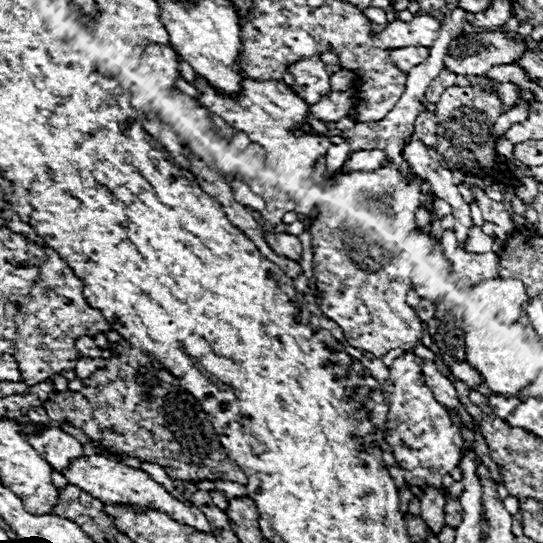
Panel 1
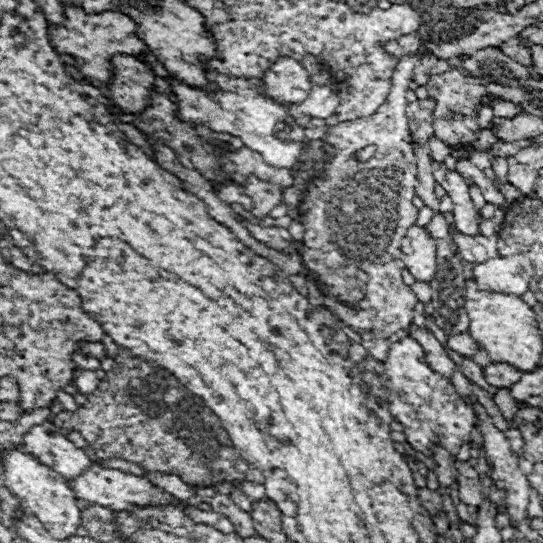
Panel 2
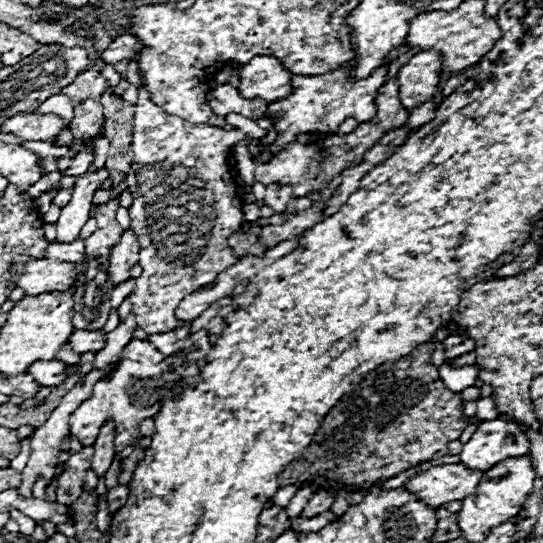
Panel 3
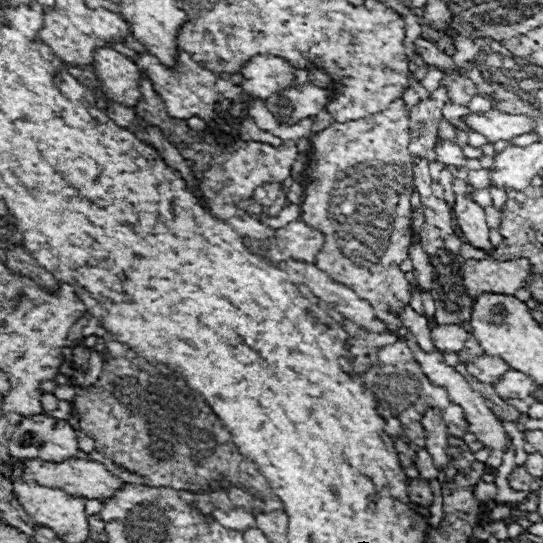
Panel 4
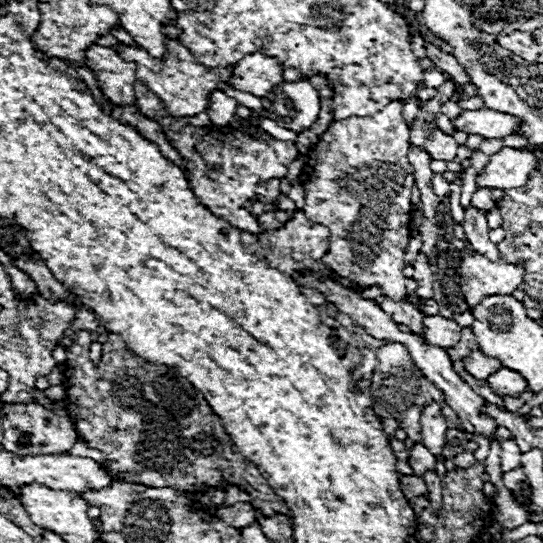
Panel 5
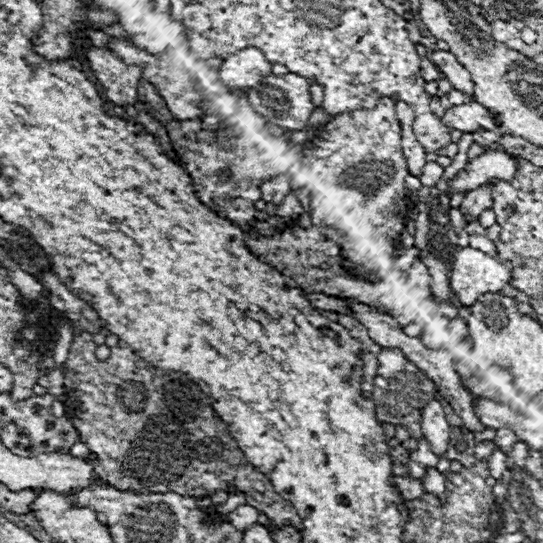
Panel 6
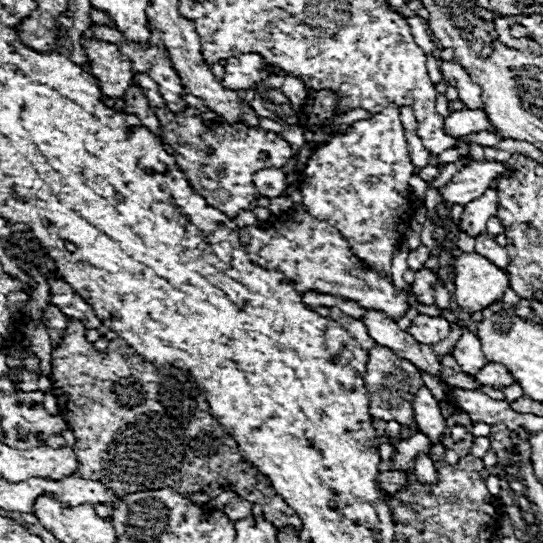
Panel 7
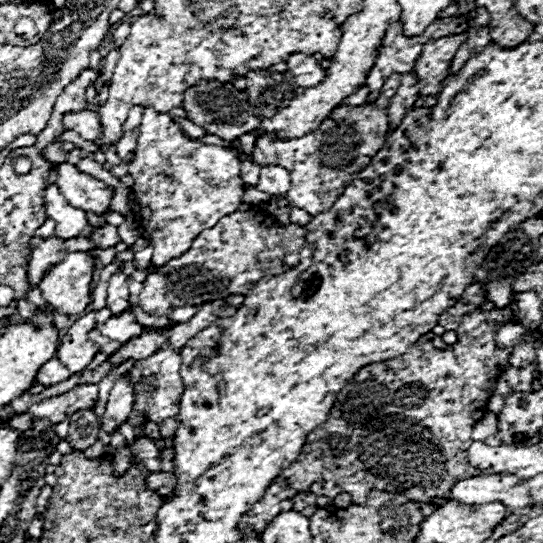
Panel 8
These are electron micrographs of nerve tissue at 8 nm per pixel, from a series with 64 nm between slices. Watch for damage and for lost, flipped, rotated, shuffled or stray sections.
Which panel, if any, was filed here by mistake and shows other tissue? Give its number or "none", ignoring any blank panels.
none

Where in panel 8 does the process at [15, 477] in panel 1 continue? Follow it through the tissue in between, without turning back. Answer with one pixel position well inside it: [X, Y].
[458, 526]

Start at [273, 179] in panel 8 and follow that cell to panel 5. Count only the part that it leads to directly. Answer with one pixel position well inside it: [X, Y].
[270, 191]

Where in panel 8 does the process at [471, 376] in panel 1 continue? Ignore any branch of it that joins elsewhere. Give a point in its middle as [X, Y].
[124, 327]

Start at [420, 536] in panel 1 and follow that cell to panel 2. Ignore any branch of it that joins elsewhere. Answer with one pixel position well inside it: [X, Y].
[432, 501]

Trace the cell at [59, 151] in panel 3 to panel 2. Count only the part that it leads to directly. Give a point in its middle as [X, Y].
[501, 149]

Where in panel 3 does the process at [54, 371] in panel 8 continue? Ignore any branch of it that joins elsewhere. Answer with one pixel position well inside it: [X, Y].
[22, 386]

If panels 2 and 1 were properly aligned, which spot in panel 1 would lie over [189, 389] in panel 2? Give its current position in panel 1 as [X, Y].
[183, 384]

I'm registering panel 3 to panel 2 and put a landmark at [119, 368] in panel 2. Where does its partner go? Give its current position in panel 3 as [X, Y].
[423, 368]

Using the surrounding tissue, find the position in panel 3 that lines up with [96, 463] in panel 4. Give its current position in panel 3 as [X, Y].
[446, 463]

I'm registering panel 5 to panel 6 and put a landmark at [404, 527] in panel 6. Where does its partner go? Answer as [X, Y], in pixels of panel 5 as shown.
[399, 522]

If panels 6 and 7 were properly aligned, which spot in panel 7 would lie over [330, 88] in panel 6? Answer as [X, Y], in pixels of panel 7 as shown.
[335, 93]

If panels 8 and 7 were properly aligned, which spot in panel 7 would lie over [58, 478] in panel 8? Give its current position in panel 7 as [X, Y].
[484, 478]

